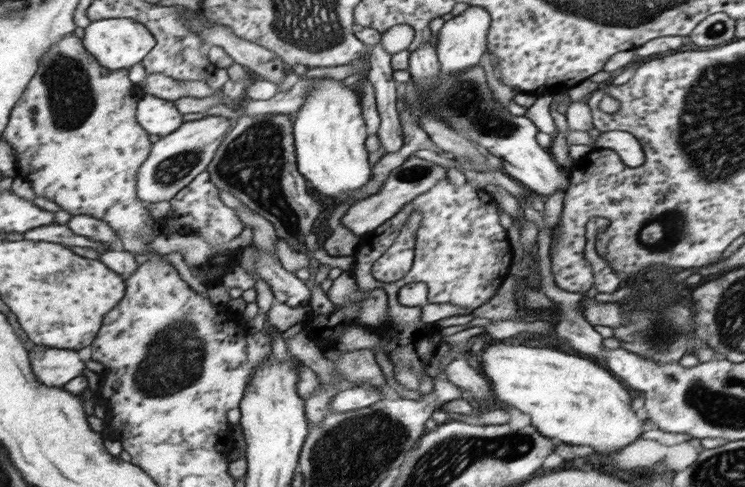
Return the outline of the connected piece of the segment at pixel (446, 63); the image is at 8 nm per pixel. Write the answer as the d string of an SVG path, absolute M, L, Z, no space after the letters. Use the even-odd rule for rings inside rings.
M468 7L464 12L446 21L435 39L438 60L443 74L460 74L479 64L482 54L487 49L489 28L492 25L491 15L482 7Z

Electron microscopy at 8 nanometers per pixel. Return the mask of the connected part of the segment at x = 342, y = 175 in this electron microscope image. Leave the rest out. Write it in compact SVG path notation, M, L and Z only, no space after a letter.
M333 78L320 79L294 122L300 170L313 192L322 198L338 198L340 194L360 189L370 179L368 150L364 146L366 127L358 90Z

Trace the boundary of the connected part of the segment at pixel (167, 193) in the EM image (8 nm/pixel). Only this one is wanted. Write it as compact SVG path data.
M209 116L202 120L186 122L176 133L162 136L152 146L152 154L148 160L142 164L138 175L138 196L148 205L174 200L180 190L184 190L196 180L196 176L208 170L208 166L218 154L220 144L230 132L230 126L232 120L224 116Z

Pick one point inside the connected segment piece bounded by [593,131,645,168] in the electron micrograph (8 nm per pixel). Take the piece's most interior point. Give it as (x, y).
(625, 144)

